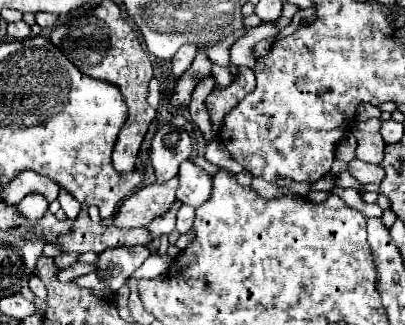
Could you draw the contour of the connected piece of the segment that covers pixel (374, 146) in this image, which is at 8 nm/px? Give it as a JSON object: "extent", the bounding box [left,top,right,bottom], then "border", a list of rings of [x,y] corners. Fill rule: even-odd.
{"extent":[354,118,384,162],"border":[[[380,118],[358,122],[354,128],[354,136],[358,138],[358,148],[356,148],[358,160],[382,162],[384,140],[380,136]]]}

